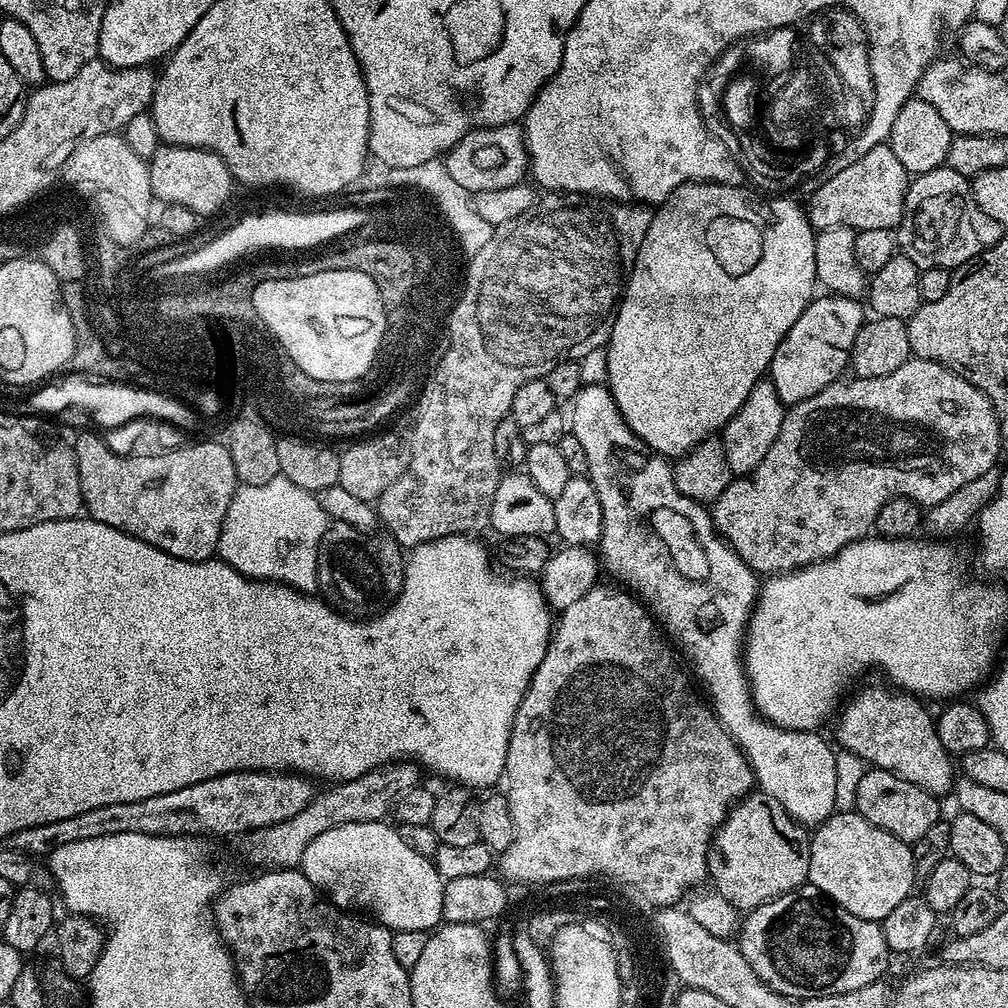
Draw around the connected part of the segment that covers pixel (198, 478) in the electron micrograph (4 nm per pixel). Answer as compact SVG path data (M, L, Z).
M89 430L74 440L76 465L80 475L80 489L87 515L106 526L114 526L166 555L179 560L211 560L217 555L218 538L238 481L231 454L223 443L204 440L201 444L189 442L171 450L160 450L157 456L116 452L95 431Z

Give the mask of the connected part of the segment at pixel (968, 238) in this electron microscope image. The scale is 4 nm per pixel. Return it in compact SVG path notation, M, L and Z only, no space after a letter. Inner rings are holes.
M945 166L911 177L904 199L904 213L895 233L899 251L913 260L917 268L955 270L998 243L1002 229L978 202L974 202L969 177Z

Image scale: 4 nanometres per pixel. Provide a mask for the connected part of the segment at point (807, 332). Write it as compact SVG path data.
M820 294L812 299L806 306L806 310L802 310L802 318L798 318L798 322L794 322L794 326L790 326L790 330L782 338L778 350L774 350L772 365L768 367L767 375L774 388L778 390L778 398L782 398L782 402L786 406L791 406L806 398L814 398L814 394L818 394L818 390L826 390L826 386L841 379L852 358L854 338L858 338L858 330L864 324L865 319L866 308L859 299L831 294Z

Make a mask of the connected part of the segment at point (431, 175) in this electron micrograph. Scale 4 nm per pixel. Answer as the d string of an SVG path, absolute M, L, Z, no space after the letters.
M434 158L417 166L390 168L385 175L389 187L411 188L428 197L431 202L428 208L432 208L432 212L444 220L444 228L448 228L448 236L452 236L452 244L456 244L456 254L461 263L471 260L492 237L494 226L478 214L472 205L472 194L454 181L441 159Z

